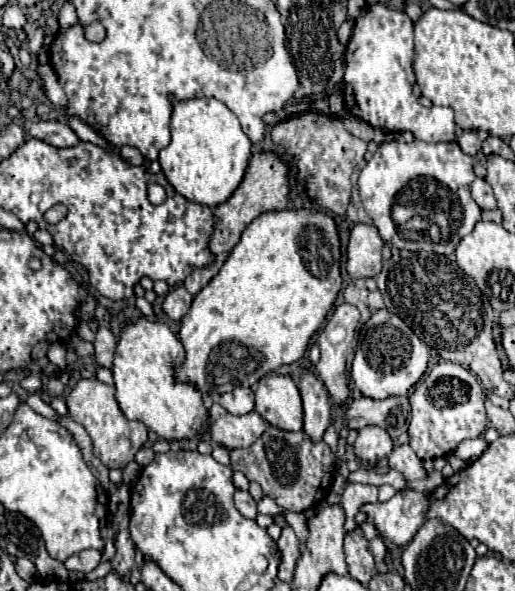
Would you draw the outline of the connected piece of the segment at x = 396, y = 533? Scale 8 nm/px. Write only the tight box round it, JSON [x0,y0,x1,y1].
[360,489,430,545]

